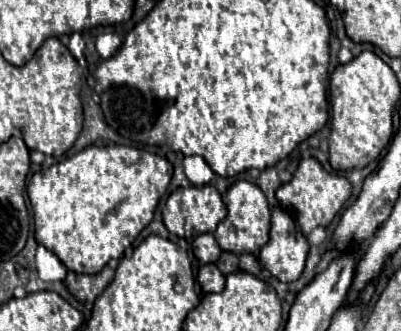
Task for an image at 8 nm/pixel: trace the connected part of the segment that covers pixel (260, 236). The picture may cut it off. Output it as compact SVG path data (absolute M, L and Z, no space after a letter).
M237 181L225 195L225 205L227 207L227 217L217 225L215 229L215 239L223 251L243 255L251 253L255 255L267 241L269 241L269 219L271 219L271 209L269 203L263 195L263 191L249 181Z

